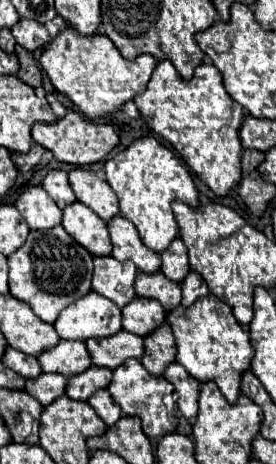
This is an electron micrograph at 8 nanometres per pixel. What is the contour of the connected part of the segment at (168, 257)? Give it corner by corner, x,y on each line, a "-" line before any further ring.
179,237
161,253
161,271
175,283
181,283
189,273
187,249

